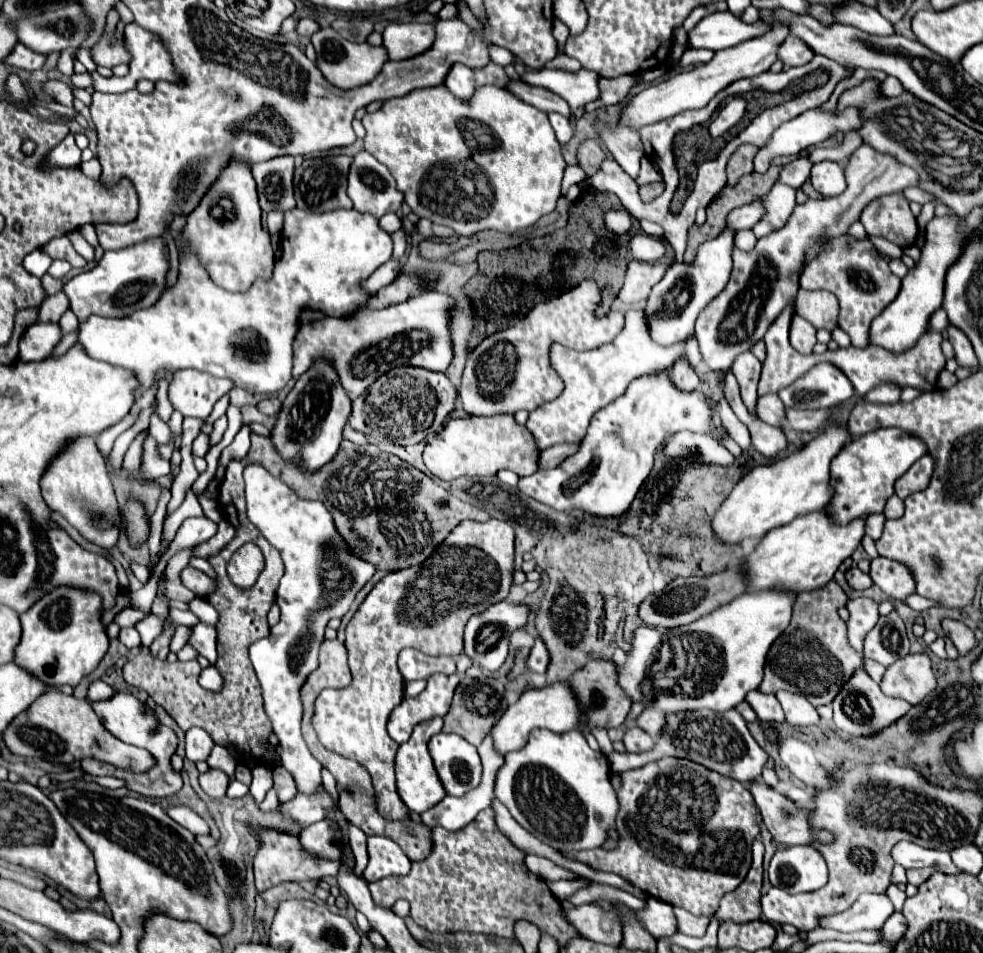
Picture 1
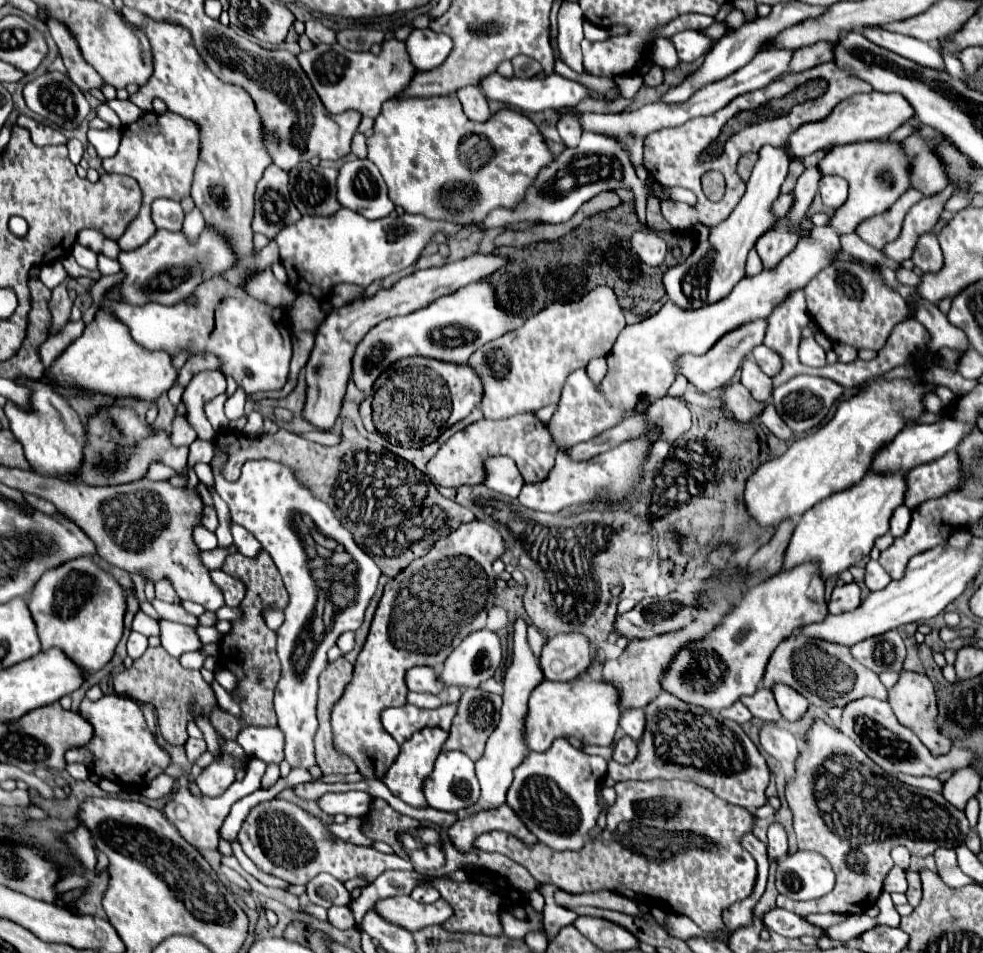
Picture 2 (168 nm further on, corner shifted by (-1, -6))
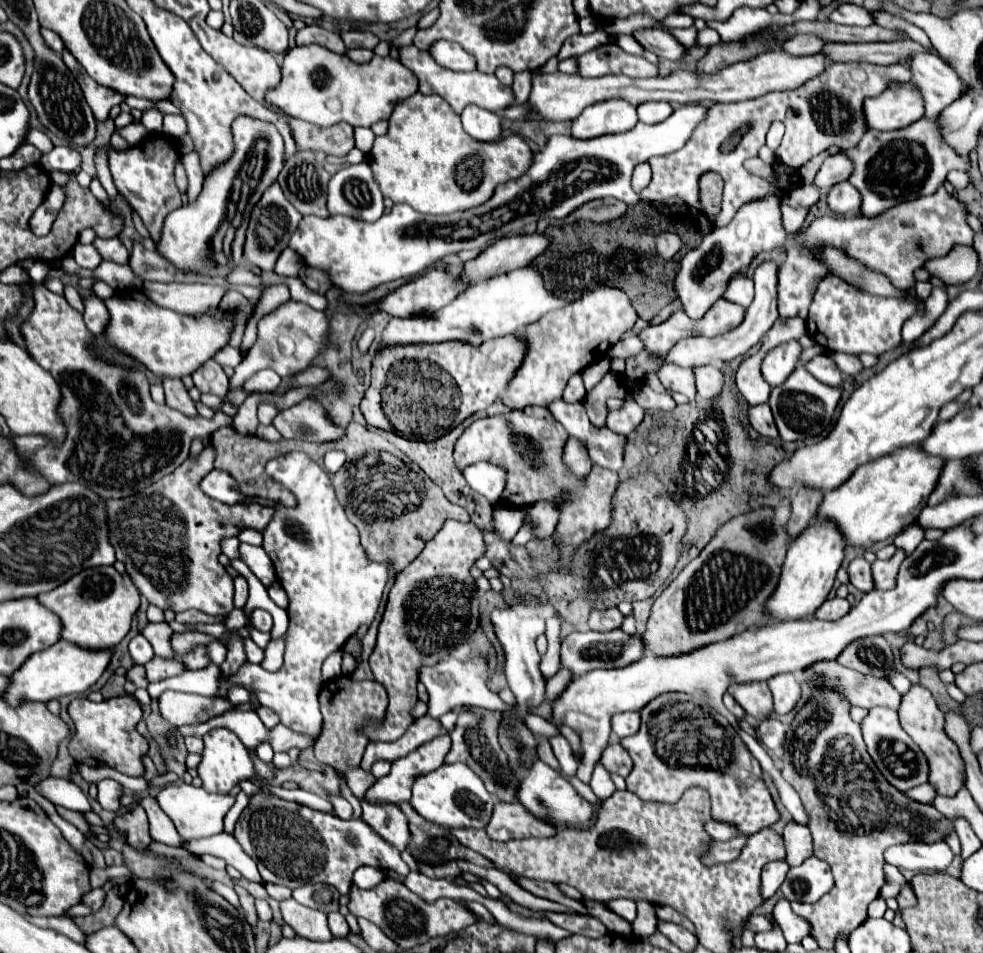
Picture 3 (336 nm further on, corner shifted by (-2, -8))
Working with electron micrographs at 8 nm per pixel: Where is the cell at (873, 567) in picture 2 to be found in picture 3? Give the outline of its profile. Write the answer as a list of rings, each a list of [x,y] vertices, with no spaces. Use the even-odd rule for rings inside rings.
[[[855,558],[849,564],[849,580],[855,588],[859,588],[861,592],[871,592],[875,590],[875,582],[873,582],[873,574],[871,574],[871,564],[865,558]]]

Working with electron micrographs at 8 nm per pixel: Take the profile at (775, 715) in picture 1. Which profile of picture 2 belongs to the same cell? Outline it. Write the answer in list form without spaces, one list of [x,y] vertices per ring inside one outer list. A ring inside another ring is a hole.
[[[758,686],[758,690],[752,696],[742,696],[740,698],[744,702],[744,706],[760,720],[764,722],[778,722],[782,718],[774,694],[770,690],[766,690],[764,686]]]

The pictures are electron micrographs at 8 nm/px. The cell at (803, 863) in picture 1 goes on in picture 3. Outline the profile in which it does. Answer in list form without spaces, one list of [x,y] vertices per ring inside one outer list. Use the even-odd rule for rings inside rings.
[[[811,856],[803,864],[789,868],[781,892],[787,900],[817,902],[833,886],[833,874],[827,862]]]

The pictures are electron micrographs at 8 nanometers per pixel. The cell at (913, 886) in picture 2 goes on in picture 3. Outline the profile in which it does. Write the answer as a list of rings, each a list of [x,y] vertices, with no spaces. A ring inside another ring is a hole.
[[[909,882],[903,886],[903,890],[899,892],[899,896],[897,896],[897,902],[899,902],[899,908],[903,910],[903,908],[911,908],[911,906],[915,906],[915,896],[913,896],[915,892],[911,892],[911,886],[909,886]]]

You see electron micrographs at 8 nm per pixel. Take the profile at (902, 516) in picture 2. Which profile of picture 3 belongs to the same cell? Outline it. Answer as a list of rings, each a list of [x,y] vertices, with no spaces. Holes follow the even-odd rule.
[[[911,522],[911,526],[903,528],[899,532],[899,536],[895,536],[893,542],[897,548],[903,548],[907,554],[911,554],[923,538],[925,538],[925,530],[917,522]]]

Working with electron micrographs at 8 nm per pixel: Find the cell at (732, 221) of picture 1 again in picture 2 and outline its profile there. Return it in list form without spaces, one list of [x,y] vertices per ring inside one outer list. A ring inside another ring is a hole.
[[[780,194],[780,198],[774,202],[774,212],[778,212],[778,216],[788,214],[792,204],[794,204],[794,196],[792,194]]]

